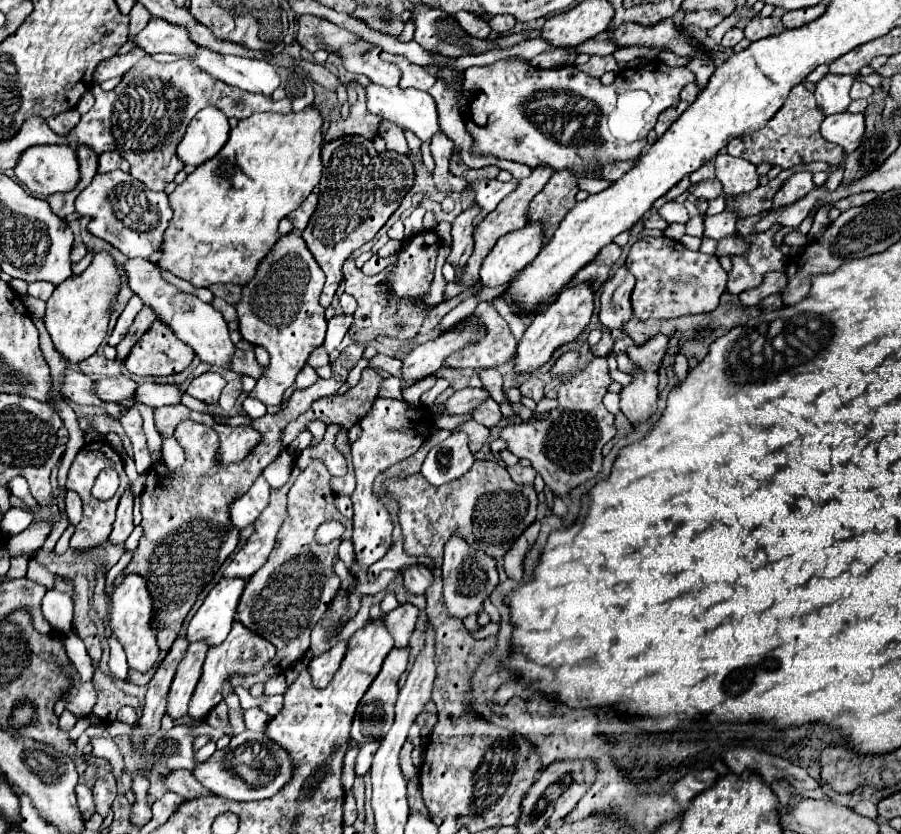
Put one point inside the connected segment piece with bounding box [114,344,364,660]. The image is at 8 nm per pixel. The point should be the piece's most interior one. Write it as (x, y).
(187, 536)

